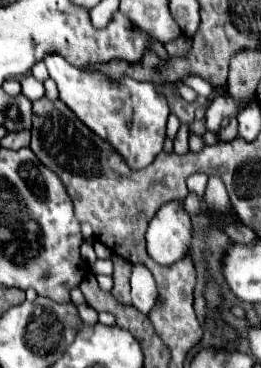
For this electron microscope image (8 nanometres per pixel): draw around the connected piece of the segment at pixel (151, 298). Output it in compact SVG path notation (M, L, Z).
M132 265L130 286L134 307L138 307L142 313L150 313L158 299L157 286L152 273L144 265Z

